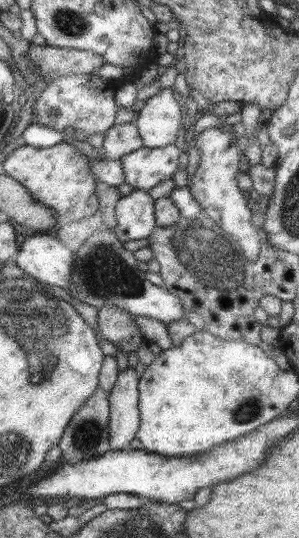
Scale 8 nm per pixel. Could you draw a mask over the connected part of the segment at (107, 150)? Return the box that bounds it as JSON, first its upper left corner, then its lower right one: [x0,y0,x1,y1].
[103,122,142,160]

